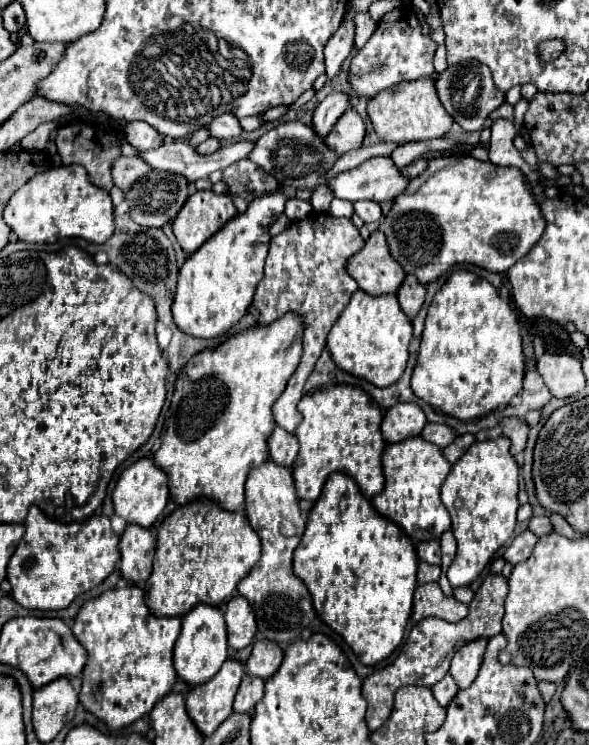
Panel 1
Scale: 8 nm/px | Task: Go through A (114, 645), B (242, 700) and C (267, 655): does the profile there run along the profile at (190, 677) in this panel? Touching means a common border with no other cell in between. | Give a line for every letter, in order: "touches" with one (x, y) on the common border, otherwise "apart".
A: touches (173, 649)
B: apart
C: apart

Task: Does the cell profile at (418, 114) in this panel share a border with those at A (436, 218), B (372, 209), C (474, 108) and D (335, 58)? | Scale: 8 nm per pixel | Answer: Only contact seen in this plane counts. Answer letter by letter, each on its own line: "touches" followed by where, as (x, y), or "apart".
A: apart
B: apart
C: touches (441, 102)
D: apart

